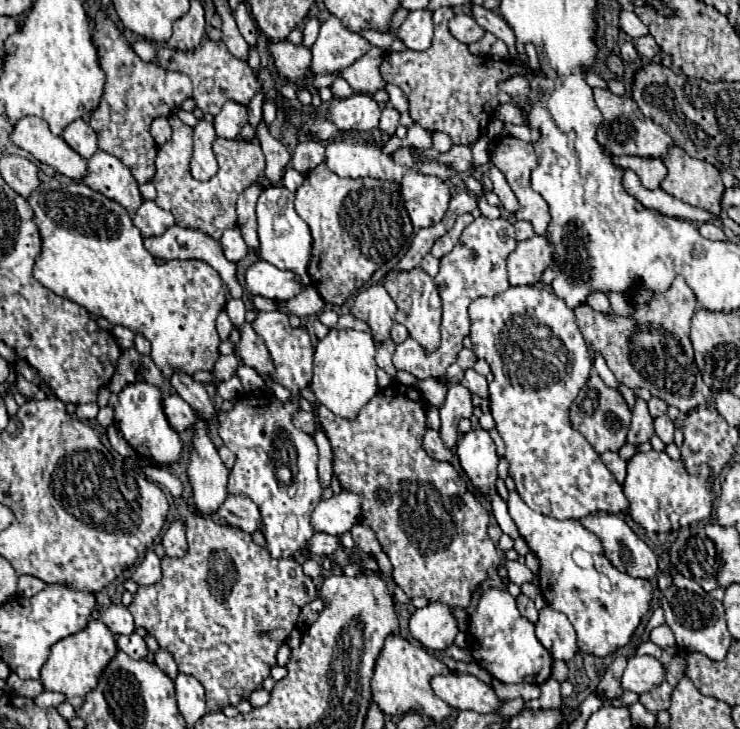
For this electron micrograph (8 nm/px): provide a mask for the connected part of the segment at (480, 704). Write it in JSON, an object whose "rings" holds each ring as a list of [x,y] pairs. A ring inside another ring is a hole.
{"rings":[[[435,675],[431,687],[439,699],[457,711],[471,709],[477,713],[491,713],[499,707],[495,691],[473,675]]]}

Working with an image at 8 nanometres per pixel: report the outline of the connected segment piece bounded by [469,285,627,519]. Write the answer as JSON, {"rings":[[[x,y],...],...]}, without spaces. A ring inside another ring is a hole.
{"rings":[[[509,287],[493,297],[479,297],[469,305],[471,343],[479,359],[491,365],[495,379],[489,383],[489,401],[495,427],[505,441],[509,473],[515,479],[521,499],[537,513],[553,519],[581,519],[591,513],[625,513],[627,497],[611,471],[601,463],[599,453],[571,425],[569,409],[581,387],[591,377],[593,359],[577,327],[573,309],[545,287]]]}

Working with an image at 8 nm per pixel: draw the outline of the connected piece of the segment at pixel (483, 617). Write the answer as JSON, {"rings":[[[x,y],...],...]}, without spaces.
{"rings":[[[491,587],[483,591],[475,607],[475,613],[471,613],[469,617],[469,627],[465,635],[467,635],[467,649],[473,661],[501,683],[541,685],[551,675],[551,663],[553,663],[551,655],[537,641],[535,625],[519,613],[517,603],[507,589]]]}

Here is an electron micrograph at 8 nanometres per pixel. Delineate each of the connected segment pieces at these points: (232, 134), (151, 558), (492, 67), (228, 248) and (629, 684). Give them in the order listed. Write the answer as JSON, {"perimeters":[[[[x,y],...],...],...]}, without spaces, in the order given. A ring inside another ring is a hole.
{"perimeters":[[[[225,103],[221,113],[215,115],[213,127],[217,137],[237,139],[239,131],[247,125],[247,107],[239,107],[239,103]]],[[[149,549],[145,553],[145,557],[141,559],[141,563],[135,567],[133,573],[133,581],[137,585],[151,585],[157,583],[161,579],[161,567],[159,567],[159,557],[155,555],[153,549]]],[[[451,7],[437,9],[433,13],[435,35],[431,47],[427,51],[387,53],[381,63],[381,77],[405,93],[409,99],[409,115],[423,129],[445,131],[455,145],[473,145],[481,135],[485,135],[497,105],[515,105],[515,101],[501,91],[501,81],[527,71],[513,61],[469,53],[467,45],[459,43],[447,29],[447,23],[453,15],[455,11]]],[[[239,227],[227,229],[227,231],[223,233],[223,237],[221,237],[221,247],[223,247],[223,253],[225,253],[225,257],[227,257],[229,261],[241,261],[241,259],[247,255],[247,251],[249,251],[249,247],[245,245],[245,241],[243,241],[243,237],[241,237]]],[[[629,657],[627,669],[623,671],[621,677],[621,687],[623,691],[633,691],[637,695],[647,693],[655,687],[659,687],[665,679],[665,671],[661,667],[661,663],[653,657]]]]}

